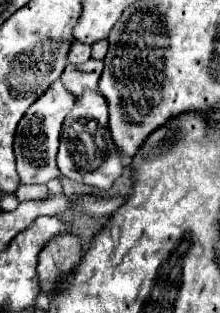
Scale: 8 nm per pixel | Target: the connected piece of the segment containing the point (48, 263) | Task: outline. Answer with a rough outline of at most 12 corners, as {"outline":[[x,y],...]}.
{"outline":[[74,230],[46,244],[38,256],[42,290],[80,262]]}

